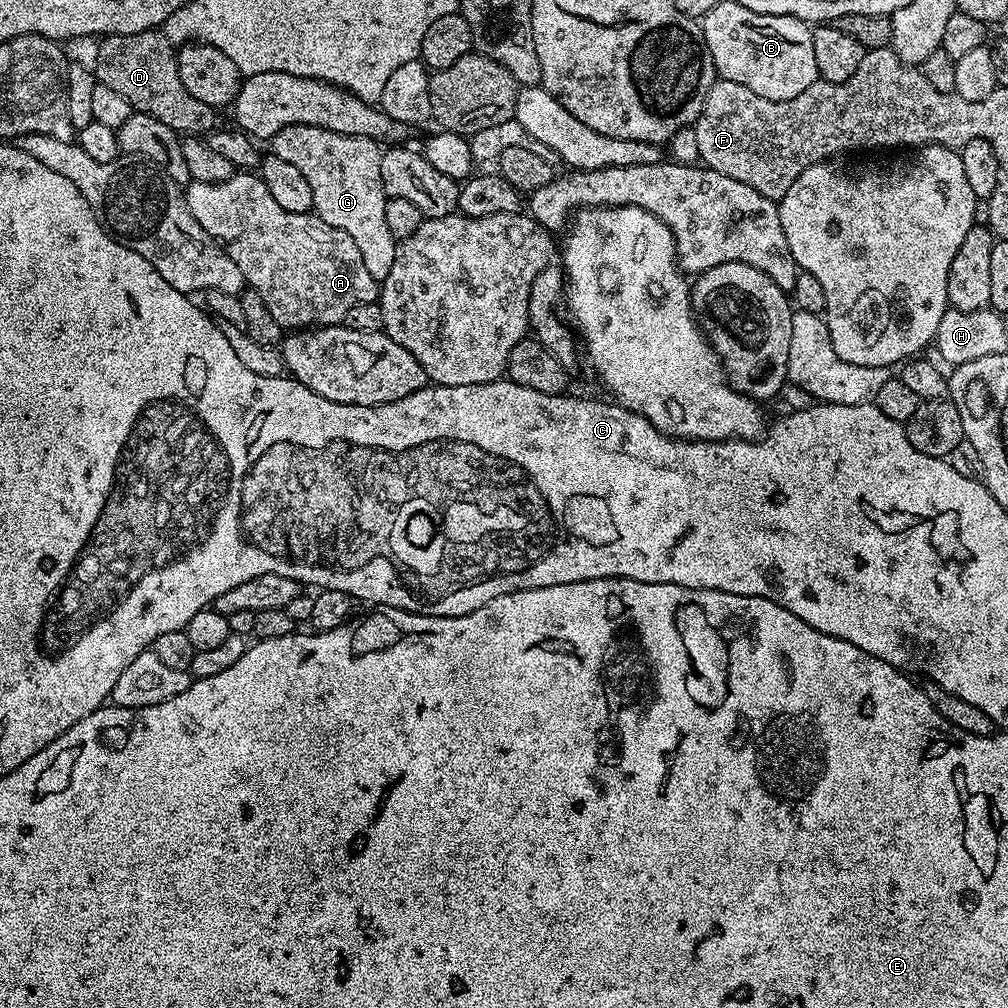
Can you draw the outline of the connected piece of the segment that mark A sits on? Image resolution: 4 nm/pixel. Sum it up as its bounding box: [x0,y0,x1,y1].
[184,170,378,330]

